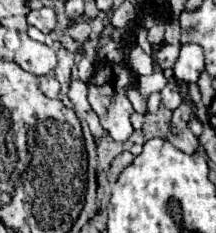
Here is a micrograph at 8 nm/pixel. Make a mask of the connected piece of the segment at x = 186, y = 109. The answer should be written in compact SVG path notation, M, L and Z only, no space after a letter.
M182 102L172 116L172 128L168 134L168 142L174 144L178 150L186 152L186 154L194 154L198 148L198 138L190 132L188 128L188 120L192 114L192 106L188 102Z

